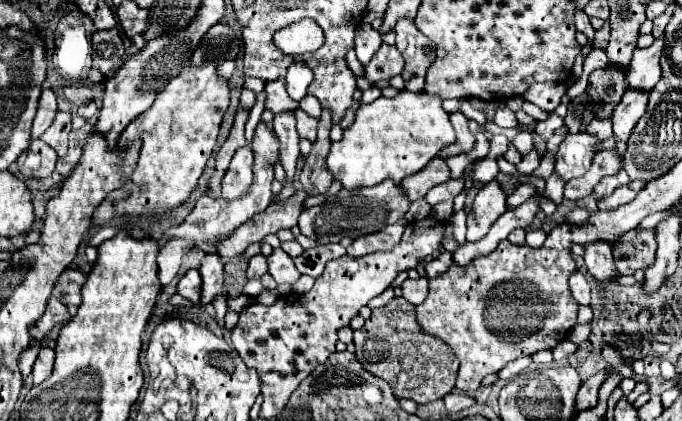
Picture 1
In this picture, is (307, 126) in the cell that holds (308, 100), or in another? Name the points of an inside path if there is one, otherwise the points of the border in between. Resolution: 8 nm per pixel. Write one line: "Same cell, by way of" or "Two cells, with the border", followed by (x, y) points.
Two cells, with the border (299, 108), (302, 109), (305, 113), (307, 113), (307, 115), (310, 115), (311, 117), (320, 118)

